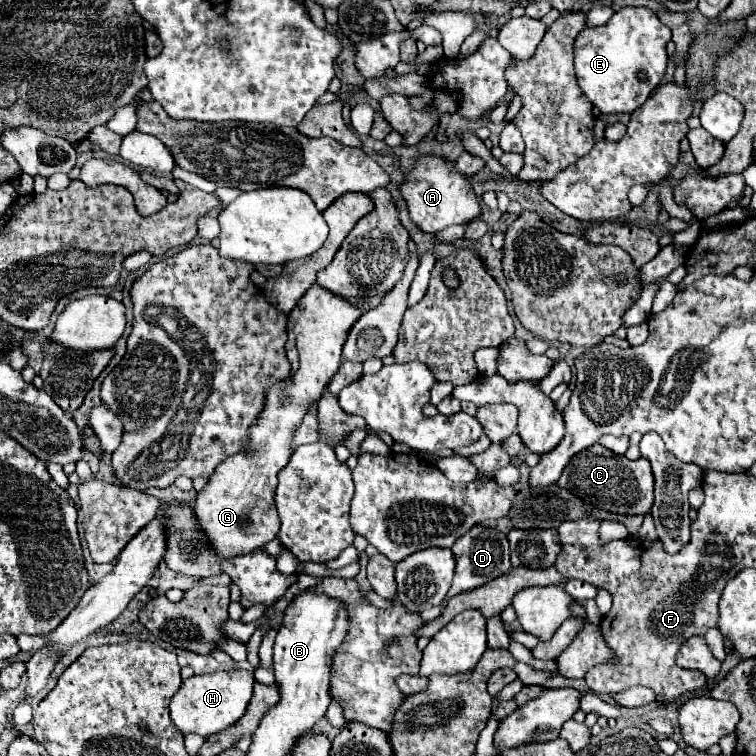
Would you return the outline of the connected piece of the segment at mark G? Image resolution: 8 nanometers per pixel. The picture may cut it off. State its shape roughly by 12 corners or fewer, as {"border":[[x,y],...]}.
{"border":[[314,284],[288,314],[300,368],[194,502],[218,556],[276,538],[278,472],[362,314]]}

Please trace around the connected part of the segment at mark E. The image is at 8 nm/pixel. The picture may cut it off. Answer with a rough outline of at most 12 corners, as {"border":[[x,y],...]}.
{"border":[[628,6],[574,42],[582,92],[634,112],[668,66],[670,28]]}

